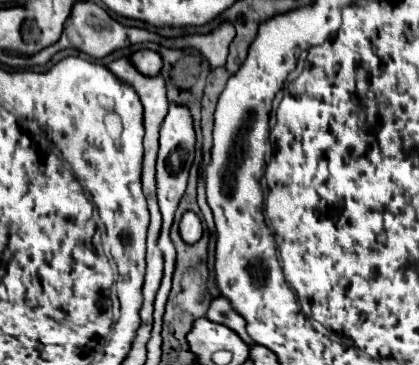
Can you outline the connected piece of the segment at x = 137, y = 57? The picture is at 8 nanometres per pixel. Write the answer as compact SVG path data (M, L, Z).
M144 48L144 50L134 52L130 58L132 58L134 66L136 66L142 74L146 74L146 76L156 76L156 74L160 74L160 64L162 64L162 60L160 60L160 54L158 54L158 52Z

